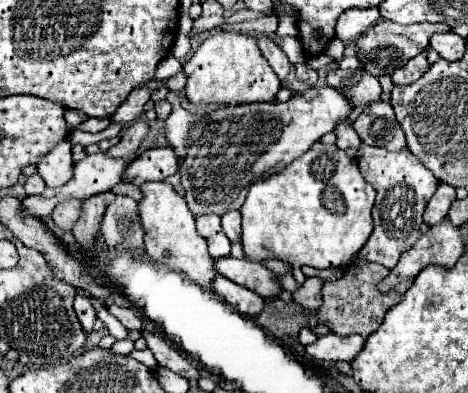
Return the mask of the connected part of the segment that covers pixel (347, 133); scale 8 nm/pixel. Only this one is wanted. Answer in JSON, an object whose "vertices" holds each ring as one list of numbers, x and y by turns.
{"vertices":[[340,122,334,132,336,132,336,136,338,136,336,146,342,148,348,156,356,156,356,154,358,154,358,148,360,148,360,144,362,144,362,140,360,140,358,134,354,132,354,128,352,128,350,124,346,124,346,122]]}

